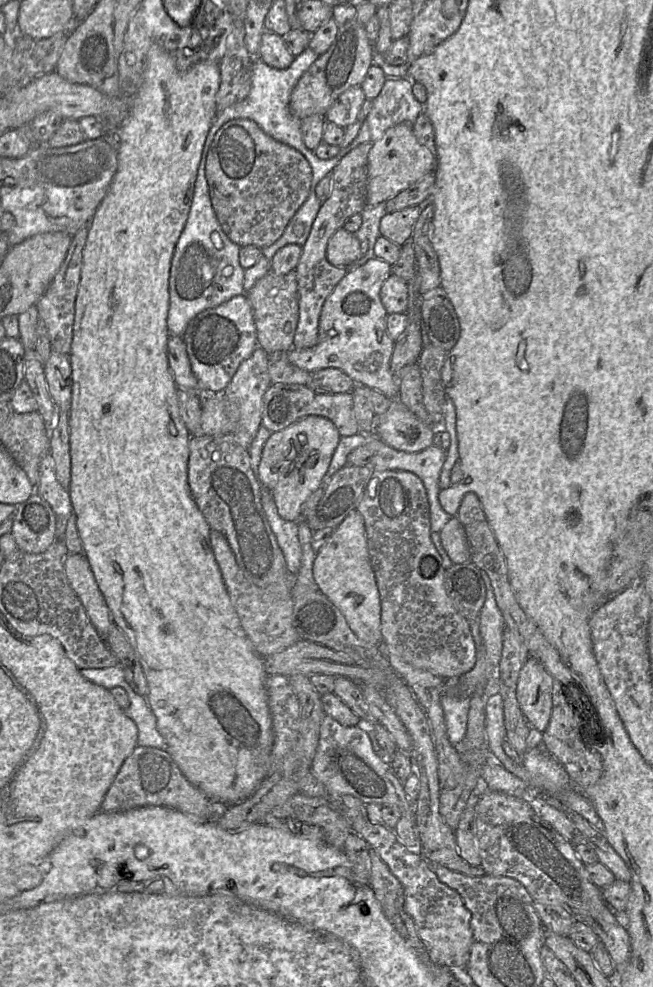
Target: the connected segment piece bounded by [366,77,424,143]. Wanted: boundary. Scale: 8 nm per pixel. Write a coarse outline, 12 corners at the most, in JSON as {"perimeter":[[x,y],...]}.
{"perimeter":[[386,77],[366,118],[371,143],[413,125],[424,104],[408,77]]}

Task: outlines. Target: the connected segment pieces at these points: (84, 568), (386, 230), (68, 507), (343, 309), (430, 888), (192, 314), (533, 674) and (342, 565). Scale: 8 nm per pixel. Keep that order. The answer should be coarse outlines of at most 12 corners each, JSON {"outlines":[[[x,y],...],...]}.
{"outlines":[[[67,554],[64,570],[99,636],[115,623],[87,557]],[[420,206],[386,213],[380,235],[399,246],[412,240]],[[46,453],[35,492],[60,521],[72,514],[68,491],[57,480],[55,461]],[[392,266],[348,270],[327,297],[318,342],[288,360],[337,368],[399,396],[380,290]],[[343,811],[403,885],[427,957],[465,970],[473,933],[460,894],[394,829]],[[203,154],[169,275],[169,336],[244,294]],[[529,657],[516,698],[541,733],[552,714],[551,675]],[[348,514],[313,577],[360,640],[384,644],[364,518]]]}

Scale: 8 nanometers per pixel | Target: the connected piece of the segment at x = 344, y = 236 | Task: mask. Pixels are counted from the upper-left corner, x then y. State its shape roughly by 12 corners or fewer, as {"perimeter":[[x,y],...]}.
{"perimeter":[[340,228],[328,241],[326,257],[348,267],[361,257],[360,241]]}

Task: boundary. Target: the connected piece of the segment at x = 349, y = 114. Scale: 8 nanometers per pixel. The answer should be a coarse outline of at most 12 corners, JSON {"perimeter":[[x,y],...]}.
{"perimeter":[[360,86],[343,92],[325,114],[339,127],[352,125],[366,97]]}

